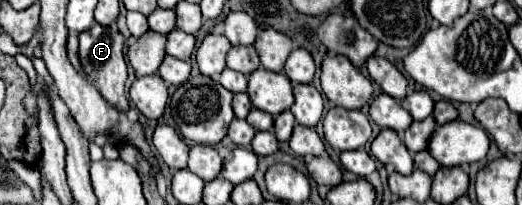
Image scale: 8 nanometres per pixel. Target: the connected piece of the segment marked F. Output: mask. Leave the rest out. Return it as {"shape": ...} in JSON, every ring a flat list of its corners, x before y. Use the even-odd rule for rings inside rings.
{"shape":[[93,24,87,32,79,34,79,58,89,82,95,82,101,96,115,108,127,112,129,100,125,96,125,80,127,80,127,66,123,60,123,44,125,38,119,30,103,28,101,24]]}

